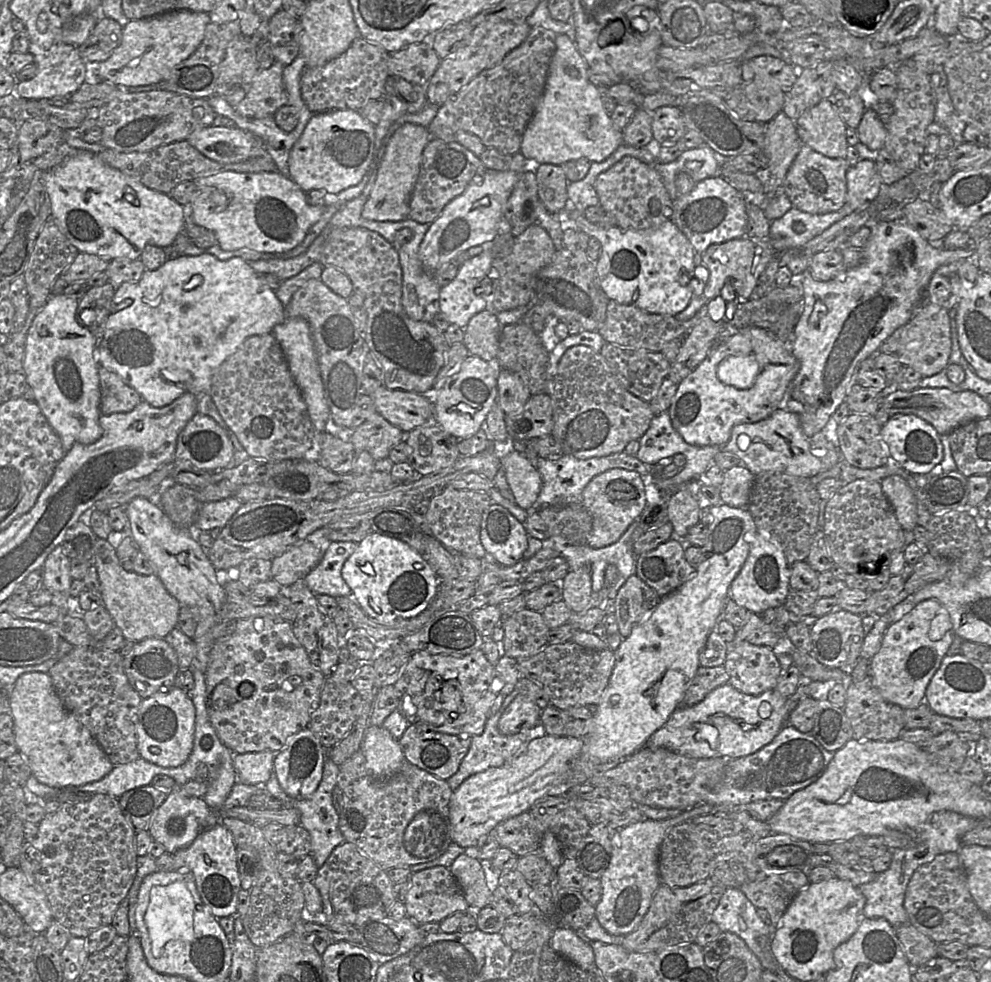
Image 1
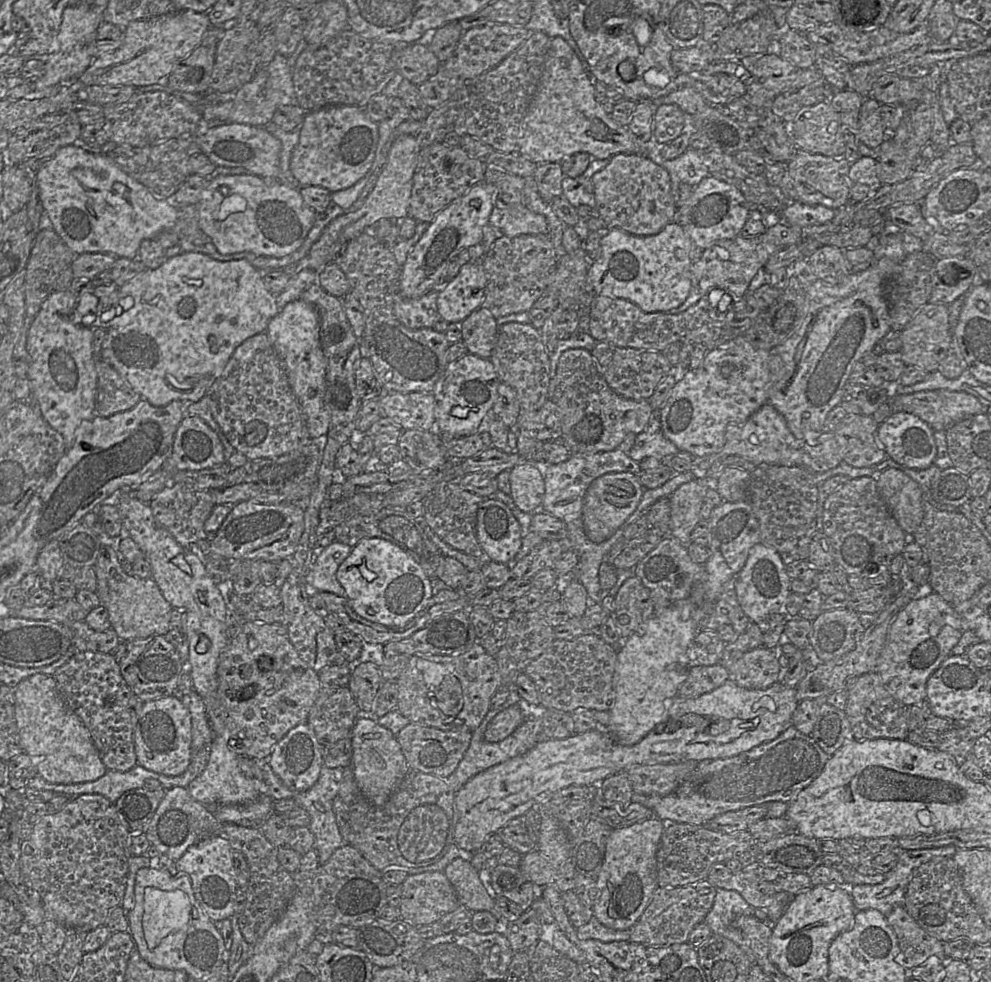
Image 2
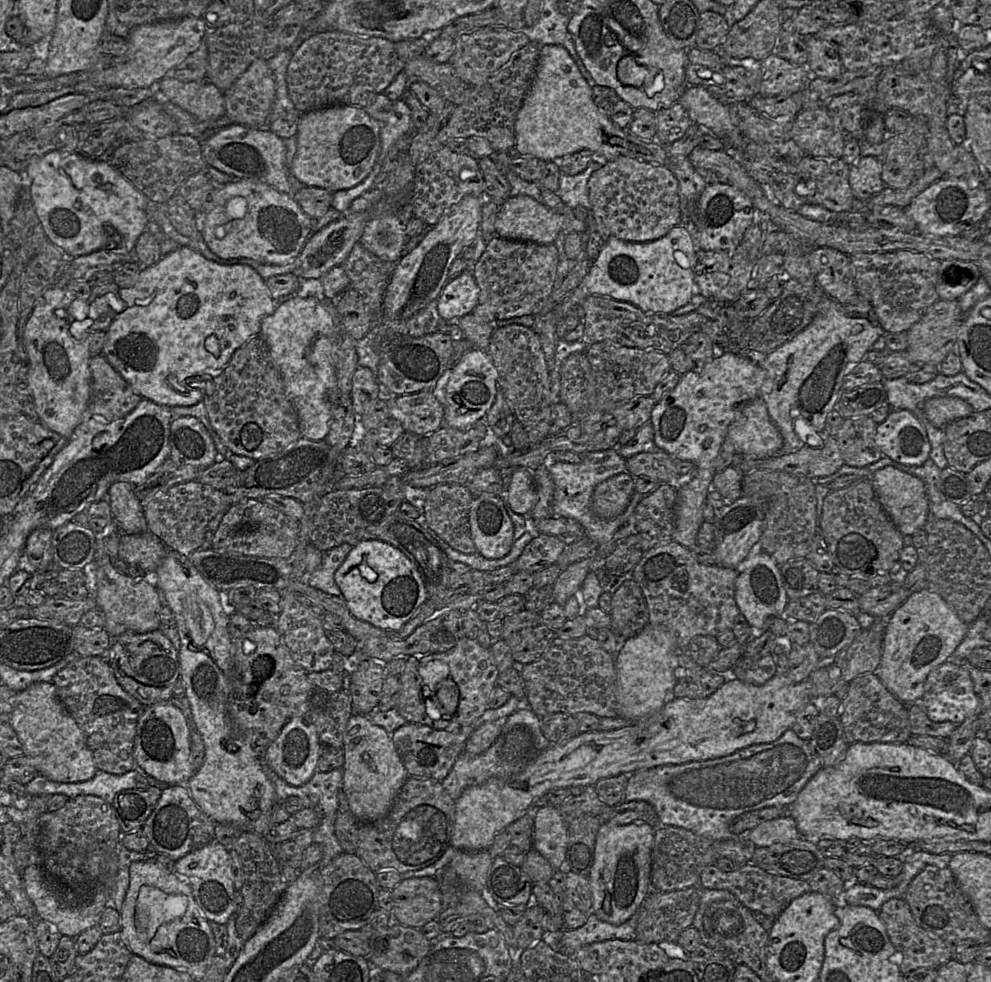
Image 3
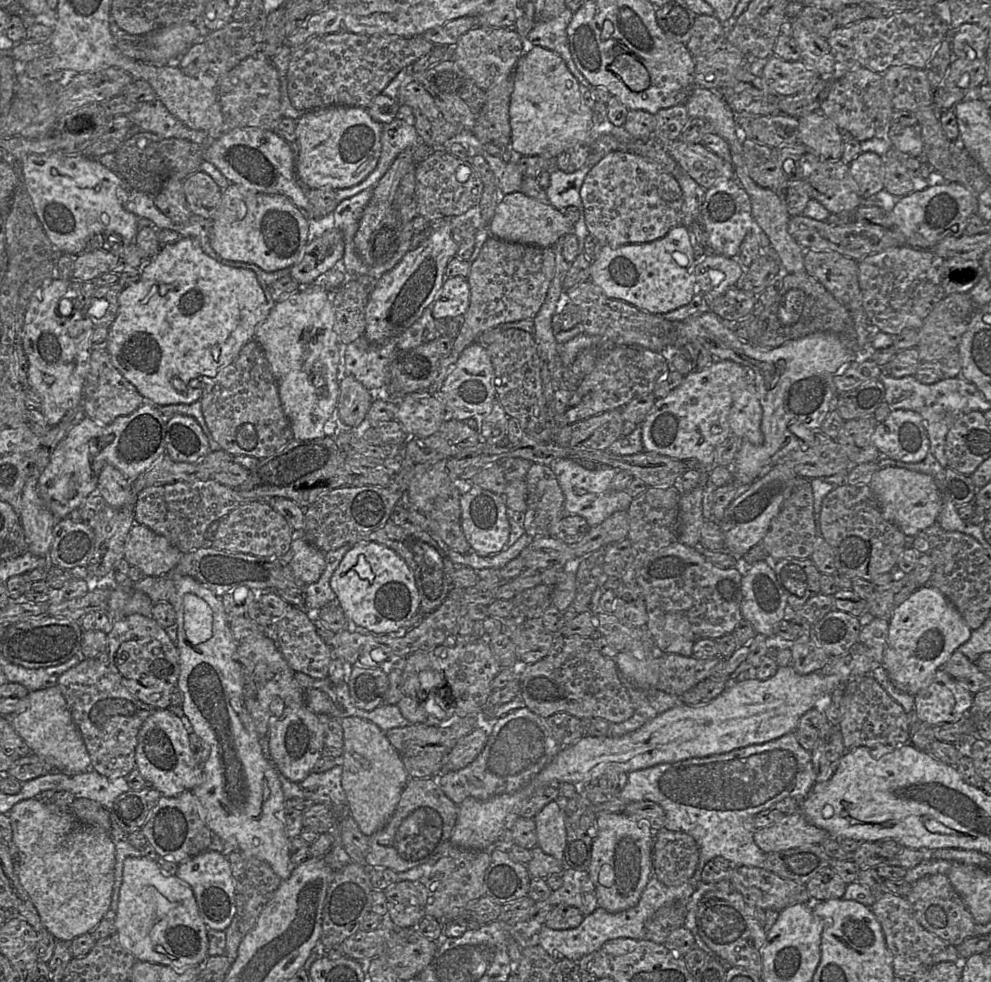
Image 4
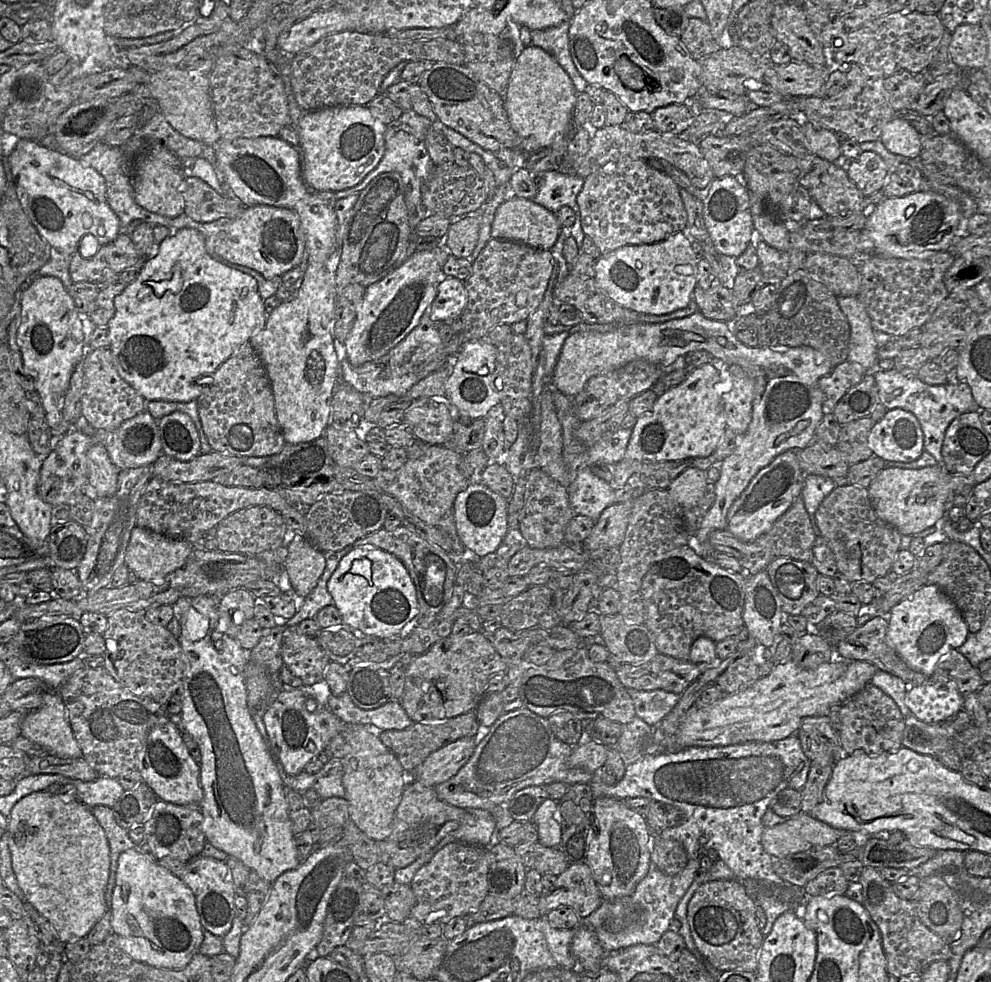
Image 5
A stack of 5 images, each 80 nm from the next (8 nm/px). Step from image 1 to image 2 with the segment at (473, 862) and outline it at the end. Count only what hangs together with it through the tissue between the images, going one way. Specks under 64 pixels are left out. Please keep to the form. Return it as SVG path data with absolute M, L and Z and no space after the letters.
M458 857L449 863L443 872L454 887L460 904L472 912L490 912L499 920L500 927L506 923L496 909L494 899L482 884L479 871L470 862Z

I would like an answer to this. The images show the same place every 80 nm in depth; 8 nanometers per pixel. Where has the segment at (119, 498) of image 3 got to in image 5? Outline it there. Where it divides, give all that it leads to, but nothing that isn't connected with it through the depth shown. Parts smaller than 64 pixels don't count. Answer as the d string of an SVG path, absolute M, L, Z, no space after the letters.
M94 443L87 451L89 486L93 487L97 498L110 497L118 489L117 468L110 460L105 447Z

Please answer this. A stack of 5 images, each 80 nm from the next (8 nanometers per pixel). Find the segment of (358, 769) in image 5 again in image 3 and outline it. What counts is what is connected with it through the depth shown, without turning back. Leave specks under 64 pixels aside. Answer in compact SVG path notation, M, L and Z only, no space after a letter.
M353 714L346 726L343 751L343 791L351 813L359 823L385 817L409 777L391 735L383 727L372 723L367 715Z

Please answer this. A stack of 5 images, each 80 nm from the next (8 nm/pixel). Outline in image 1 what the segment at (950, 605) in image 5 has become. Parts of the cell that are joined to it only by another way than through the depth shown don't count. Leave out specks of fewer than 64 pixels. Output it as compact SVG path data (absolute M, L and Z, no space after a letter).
M935 599L916 604L898 621L891 623L881 648L869 663L869 676L881 695L903 709L914 709L925 702L926 688L947 655L955 633L945 607Z

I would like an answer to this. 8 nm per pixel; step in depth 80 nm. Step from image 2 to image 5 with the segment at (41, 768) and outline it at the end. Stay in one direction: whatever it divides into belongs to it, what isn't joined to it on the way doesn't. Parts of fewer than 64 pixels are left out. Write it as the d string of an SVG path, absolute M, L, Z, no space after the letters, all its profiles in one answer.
M47 691L43 704L25 714L21 735L45 748L50 755L59 758L83 757L59 692Z

